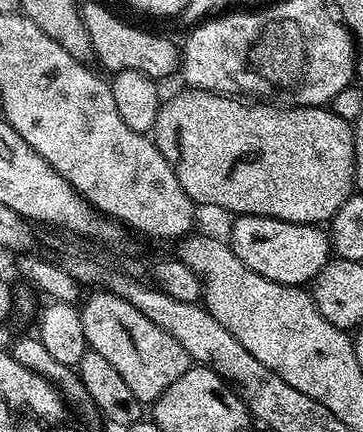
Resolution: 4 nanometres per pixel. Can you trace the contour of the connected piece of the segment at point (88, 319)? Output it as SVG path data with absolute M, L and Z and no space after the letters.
M109 289L96 291L88 300L84 307L79 308L80 320L84 336L89 348L97 351L118 369L126 384L130 385L130 390L134 397L143 405L151 405L156 399L178 381L188 371L190 360L186 349L150 321L142 312Z

